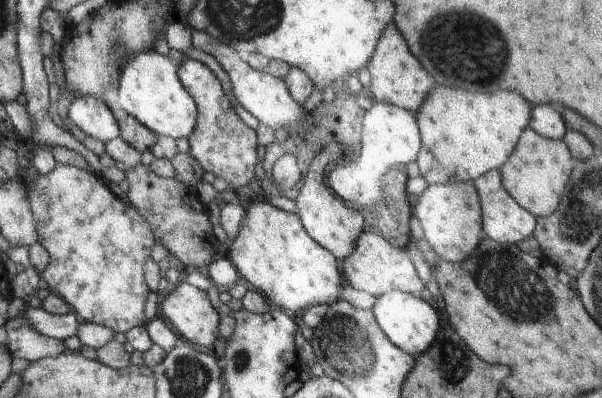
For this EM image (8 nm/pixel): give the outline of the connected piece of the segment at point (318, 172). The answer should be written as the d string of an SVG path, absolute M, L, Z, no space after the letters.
M332 142L318 151L310 165L308 165L306 177L303 177L304 185L302 185L295 199L298 207L298 217L308 235L316 243L330 251L338 261L342 261L346 259L347 255L350 255L350 252L354 249L356 238L363 232L365 224L364 216L360 211L340 199L329 188L328 183L324 183L324 167L326 165L324 165L322 159L327 159L328 161L345 159L346 155L344 153L346 151L342 146L340 143Z

